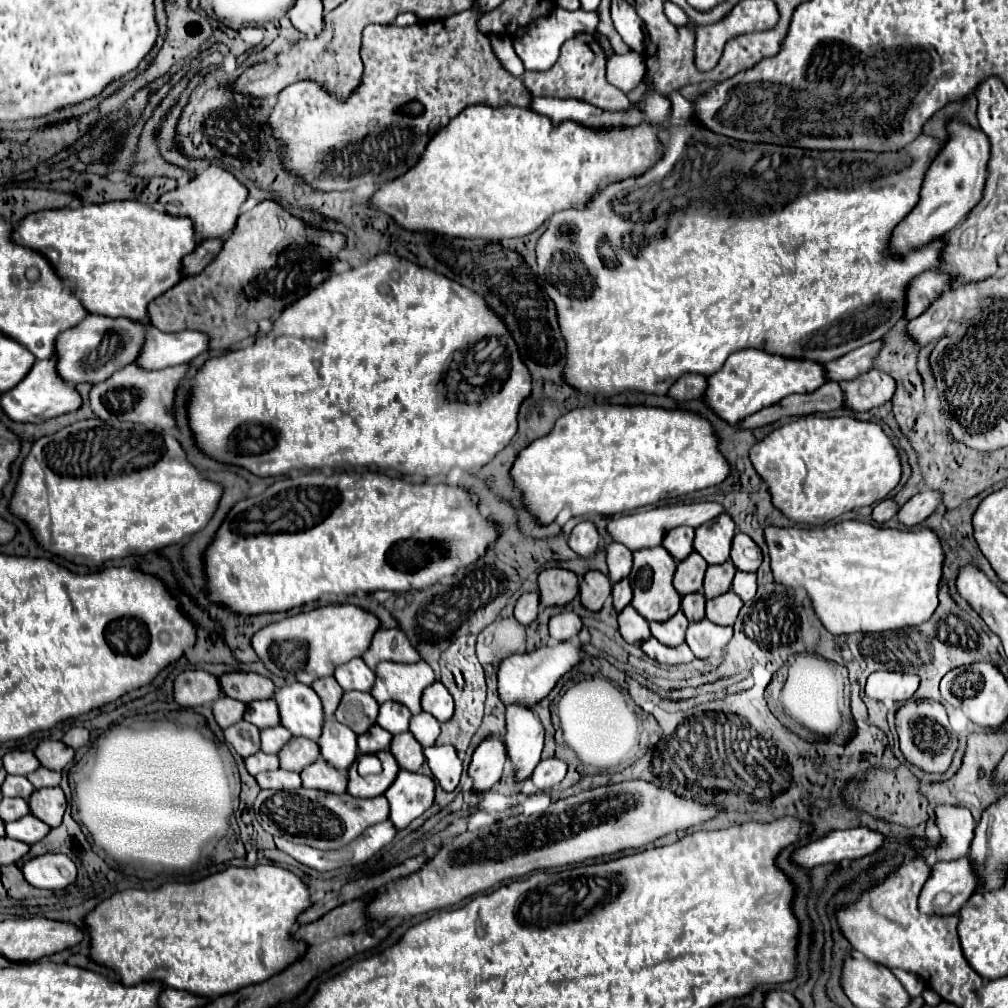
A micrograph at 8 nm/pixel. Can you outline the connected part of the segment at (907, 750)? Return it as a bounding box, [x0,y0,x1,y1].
[896,703,958,773]

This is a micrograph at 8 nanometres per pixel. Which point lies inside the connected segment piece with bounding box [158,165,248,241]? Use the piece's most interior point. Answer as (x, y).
(212, 199)

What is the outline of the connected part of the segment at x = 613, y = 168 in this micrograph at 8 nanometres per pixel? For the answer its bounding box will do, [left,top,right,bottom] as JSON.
[370,105,664,239]

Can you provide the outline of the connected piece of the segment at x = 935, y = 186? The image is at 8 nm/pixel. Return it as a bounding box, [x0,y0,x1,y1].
[888,119,990,257]

